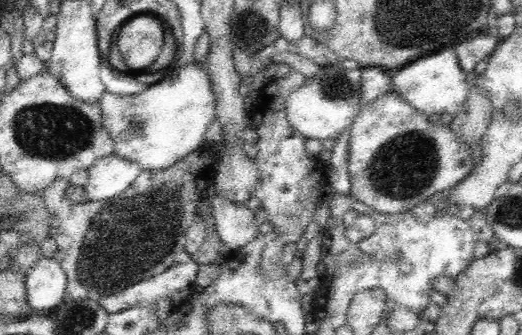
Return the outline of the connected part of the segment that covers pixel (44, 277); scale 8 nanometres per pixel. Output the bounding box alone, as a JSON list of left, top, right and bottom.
[26,258,67,309]

